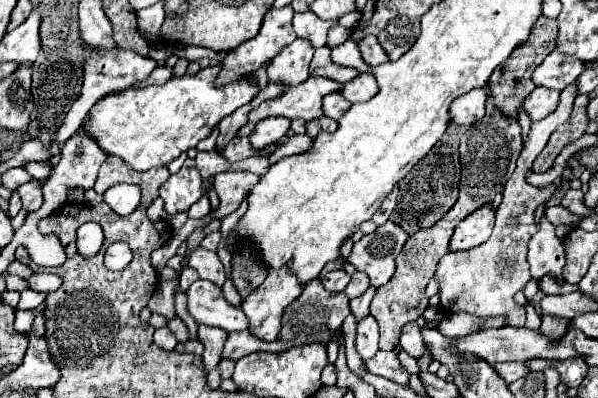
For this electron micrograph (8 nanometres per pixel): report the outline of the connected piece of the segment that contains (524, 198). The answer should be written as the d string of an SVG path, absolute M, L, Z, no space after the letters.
M575 84L567 86L561 92L561 102L559 102L557 110L553 114L549 114L547 118L531 124L531 130L527 134L527 140L525 140L523 150L517 160L517 168L505 184L503 202L497 208L497 220L495 220L491 238L481 246L475 246L475 248L463 250L463 252L449 252L441 258L435 276L441 282L439 296L441 296L441 308L445 312L463 310L463 312L479 314L483 318L485 316L507 316L509 326L525 326L525 308L521 308L513 300L513 296L515 296L515 292L523 290L525 284L531 280L529 264L527 264L527 242L539 230L539 226L535 222L535 210L539 204L549 200L551 194L555 192L553 184L543 190L529 186L525 180L525 174L531 168L537 154L545 148L545 142L549 140L551 132L557 126L561 126L565 122L565 118L569 118L575 96L577 96Z

